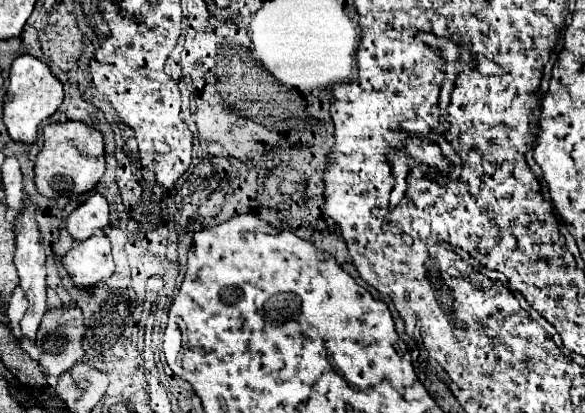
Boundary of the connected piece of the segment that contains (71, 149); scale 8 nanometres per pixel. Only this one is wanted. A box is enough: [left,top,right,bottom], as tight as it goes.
[34,121,106,199]

